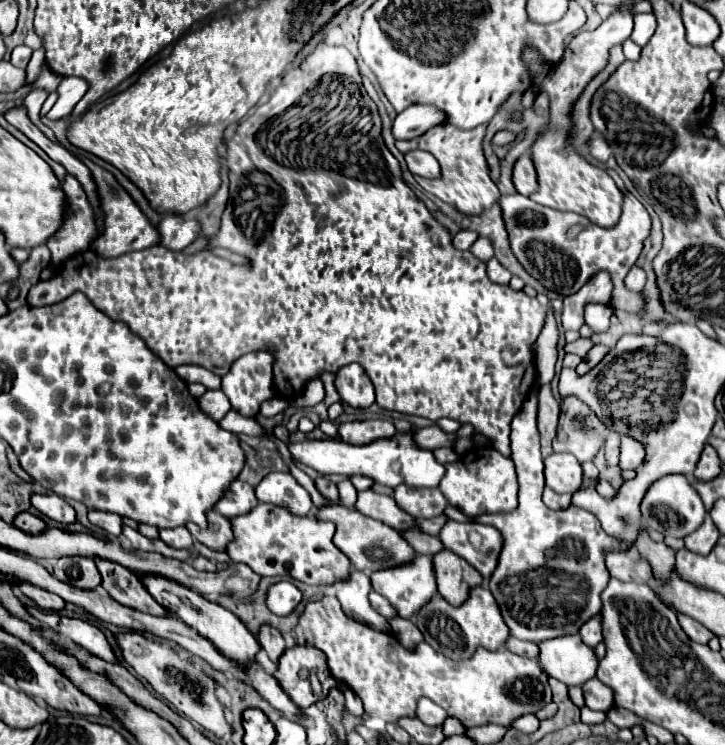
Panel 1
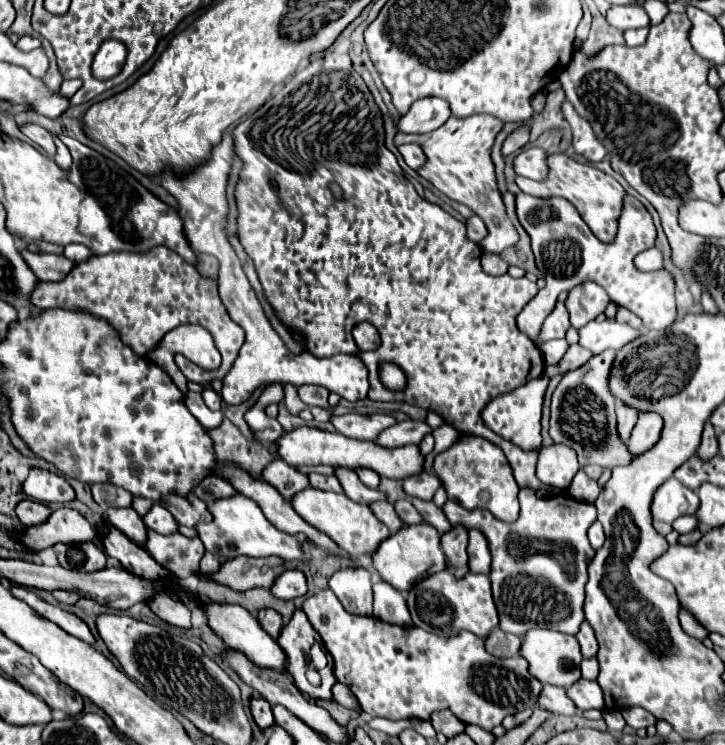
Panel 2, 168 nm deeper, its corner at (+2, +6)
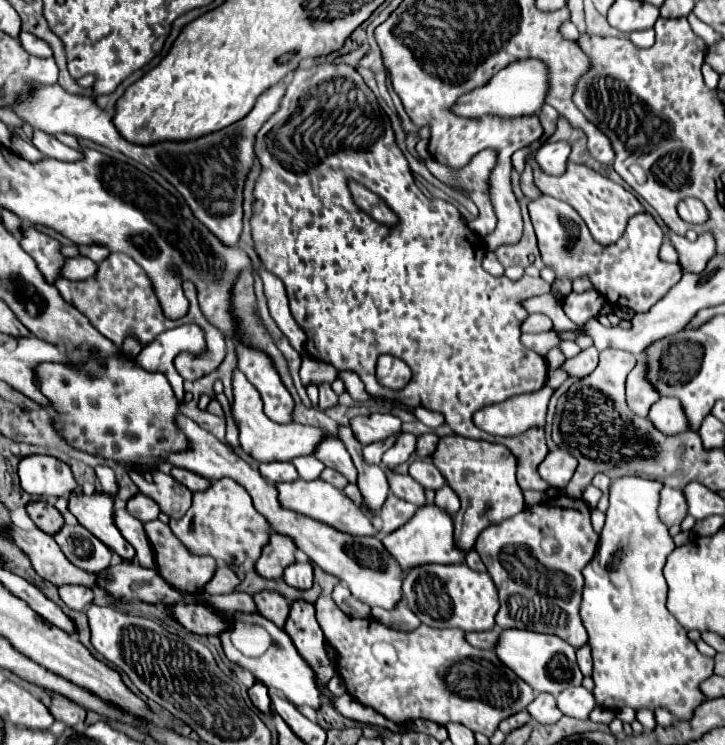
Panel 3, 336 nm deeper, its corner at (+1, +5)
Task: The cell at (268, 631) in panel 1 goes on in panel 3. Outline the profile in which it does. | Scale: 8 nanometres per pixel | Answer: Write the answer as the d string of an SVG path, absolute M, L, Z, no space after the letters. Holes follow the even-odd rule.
M261 591L253 599L255 599L255 605L257 605L257 611L265 619L269 619L271 623L275 623L279 629L283 629L283 625L287 621L287 615L289 615L289 607L287 607L285 597L281 597L279 593Z

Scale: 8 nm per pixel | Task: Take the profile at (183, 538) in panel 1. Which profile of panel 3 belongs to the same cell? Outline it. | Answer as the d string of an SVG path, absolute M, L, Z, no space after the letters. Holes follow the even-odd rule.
M139 493L139 495L135 495L133 499L129 499L127 501L127 511L133 515L133 517L137 517L139 521L155 521L155 519L159 519L159 505L153 501L153 499L149 499L147 495L143 495L143 493Z

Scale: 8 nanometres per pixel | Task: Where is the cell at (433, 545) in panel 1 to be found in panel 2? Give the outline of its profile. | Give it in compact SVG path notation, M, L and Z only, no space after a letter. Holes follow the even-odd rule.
M376 502L376 504L370 506L370 510L376 514L378 520L382 520L388 526L390 532L396 532L396 530L400 530L404 526L404 522L398 520L398 516L394 512L394 506L390 502Z

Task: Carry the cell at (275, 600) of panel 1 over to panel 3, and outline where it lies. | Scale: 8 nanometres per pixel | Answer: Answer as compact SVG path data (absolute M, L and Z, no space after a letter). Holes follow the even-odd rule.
M293 563L285 569L283 581L295 589L311 589L313 585L313 567L311 563Z

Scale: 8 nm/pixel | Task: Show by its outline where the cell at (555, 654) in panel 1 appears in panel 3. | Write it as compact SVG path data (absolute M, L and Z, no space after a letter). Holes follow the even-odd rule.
M505 629L501 631L497 655L509 669L513 669L519 677L523 677L523 681L527 681L537 693L557 695L567 687L581 685L581 679L583 679L583 673L579 671L575 661L575 649L557 635Z

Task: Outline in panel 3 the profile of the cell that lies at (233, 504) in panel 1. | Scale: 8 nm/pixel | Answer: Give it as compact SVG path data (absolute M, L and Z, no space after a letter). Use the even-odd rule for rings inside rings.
M173 467L171 469L171 477L175 479L175 481L179 481L181 485L185 485L189 491L205 491L209 485L211 485L211 481L209 479L205 479L205 477L201 477L201 475L197 475L197 473L193 473L193 471L187 471L187 469L181 469L181 467Z

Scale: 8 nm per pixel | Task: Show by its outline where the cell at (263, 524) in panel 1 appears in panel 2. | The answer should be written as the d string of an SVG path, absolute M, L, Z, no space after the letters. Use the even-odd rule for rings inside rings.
M234 494L232 498L220 498L208 504L208 512L212 514L210 522L196 524L198 538L202 540L204 548L212 554L218 554L226 560L232 560L236 556L280 556L286 562L294 560L308 560L312 556L314 546L306 540L306 536L290 536L286 532L280 532L272 522L266 520L258 504L242 494Z

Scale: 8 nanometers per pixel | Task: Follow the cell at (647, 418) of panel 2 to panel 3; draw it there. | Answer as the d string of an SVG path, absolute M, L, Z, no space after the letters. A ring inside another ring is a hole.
M661 397L657 403L653 403L647 419L657 431L667 437L687 431L687 419L683 417L683 409L673 397Z

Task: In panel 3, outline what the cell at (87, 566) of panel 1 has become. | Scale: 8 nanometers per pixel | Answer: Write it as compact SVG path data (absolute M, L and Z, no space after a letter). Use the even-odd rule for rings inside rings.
M73 515L65 517L63 529L53 539L61 547L63 555L75 567L87 573L105 571L111 563L113 553L97 537L93 537L87 529L83 529L83 525L79 525L79 521Z

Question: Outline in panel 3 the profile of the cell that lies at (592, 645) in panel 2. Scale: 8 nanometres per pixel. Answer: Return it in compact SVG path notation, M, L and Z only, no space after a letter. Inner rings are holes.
M583 645L577 649L577 663L579 663L579 669L583 675L591 675L593 659L591 659L591 647L589 645Z

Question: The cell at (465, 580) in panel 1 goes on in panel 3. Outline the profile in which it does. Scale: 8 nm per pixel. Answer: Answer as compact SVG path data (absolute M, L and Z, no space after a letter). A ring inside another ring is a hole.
M451 435L451 437L439 439L437 451L433 453L431 459L433 459L433 465L443 473L447 485L461 499L461 509L457 517L453 517L455 545L461 551L465 553L471 551L475 545L475 539L485 527L511 519L513 515L519 513L519 509L523 509L525 505L523 491L515 479L517 459L507 447L489 443L489 441L477 441L477 439L467 439L461 435Z

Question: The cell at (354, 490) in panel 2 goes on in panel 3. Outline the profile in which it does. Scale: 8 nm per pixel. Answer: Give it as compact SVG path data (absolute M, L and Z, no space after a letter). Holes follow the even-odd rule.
M333 435L325 437L319 443L319 449L315 451L315 457L319 461L323 461L325 467L339 471L349 483L357 483L357 469L351 461L343 441L339 441L339 437L333 437Z

